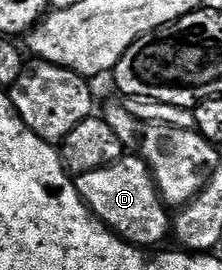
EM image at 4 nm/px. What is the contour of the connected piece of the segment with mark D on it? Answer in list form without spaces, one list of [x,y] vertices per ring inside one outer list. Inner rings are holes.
[[[124,156],[101,168],[93,168],[75,178],[75,187],[84,204],[98,216],[100,222],[134,246],[158,247],[163,244],[158,242],[165,241],[172,233],[172,215],[159,195],[149,168],[140,158]]]

